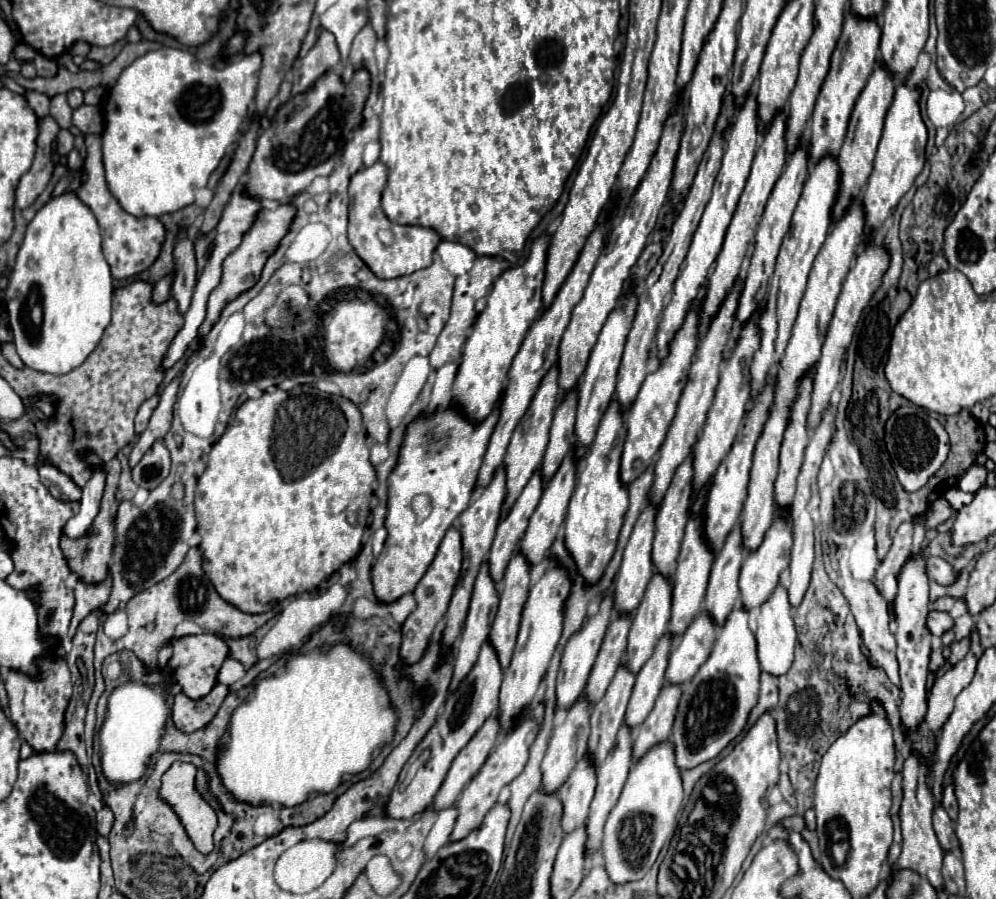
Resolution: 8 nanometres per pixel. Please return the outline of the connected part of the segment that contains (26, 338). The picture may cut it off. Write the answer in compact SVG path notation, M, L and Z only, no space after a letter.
M75 193L53 197L27 225L27 233L19 247L17 263L13 267L5 293L13 343L25 367L39 373L65 375L79 367L89 357L89 353L97 349L103 331L111 323L113 277L101 251L101 235L95 215L75 197Z

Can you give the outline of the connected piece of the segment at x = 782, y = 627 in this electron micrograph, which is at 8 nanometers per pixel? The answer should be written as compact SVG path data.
M777 585L773 595L761 605L759 629L757 629L755 637L757 637L757 657L761 663L761 669L771 675L777 675L777 677L787 673L793 663L793 649L795 649L795 641L797 641L797 631L795 631L793 607L789 603L787 589L783 585Z

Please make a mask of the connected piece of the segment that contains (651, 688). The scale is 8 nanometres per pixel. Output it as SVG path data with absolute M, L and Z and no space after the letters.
M665 633L659 639L651 659L637 673L637 681L635 681L631 701L629 701L629 707L625 713L627 725L635 727L647 719L647 713L651 713L651 709L659 697L659 689L665 685L665 671L669 665L671 645L673 645L673 635Z

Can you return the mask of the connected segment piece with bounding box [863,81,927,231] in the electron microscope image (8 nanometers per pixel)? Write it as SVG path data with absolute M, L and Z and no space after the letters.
M907 81L897 83L895 99L887 111L883 137L879 141L879 149L875 155L875 165L867 183L867 191L863 193L863 205L867 213L869 229L875 231L889 217L891 209L899 203L899 199L909 191L915 177L921 173L925 165L925 143L927 143L927 127L921 119L919 109L921 91L917 87L909 87Z

